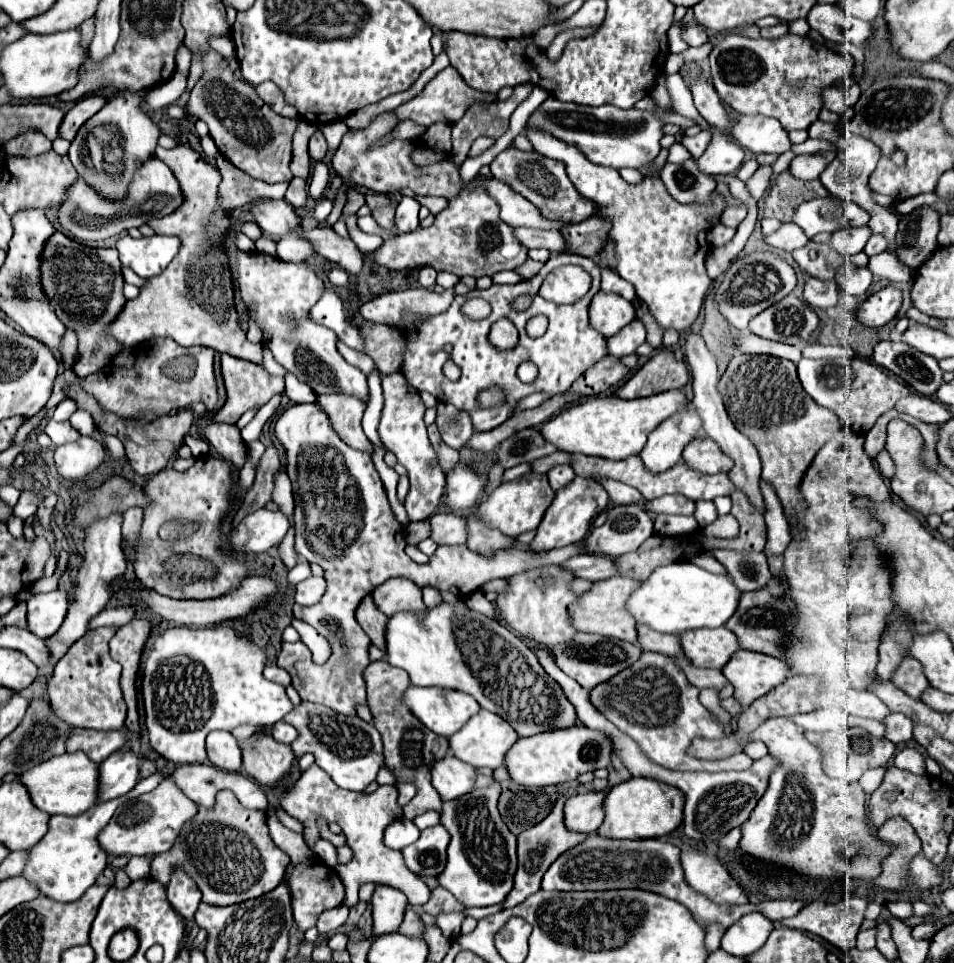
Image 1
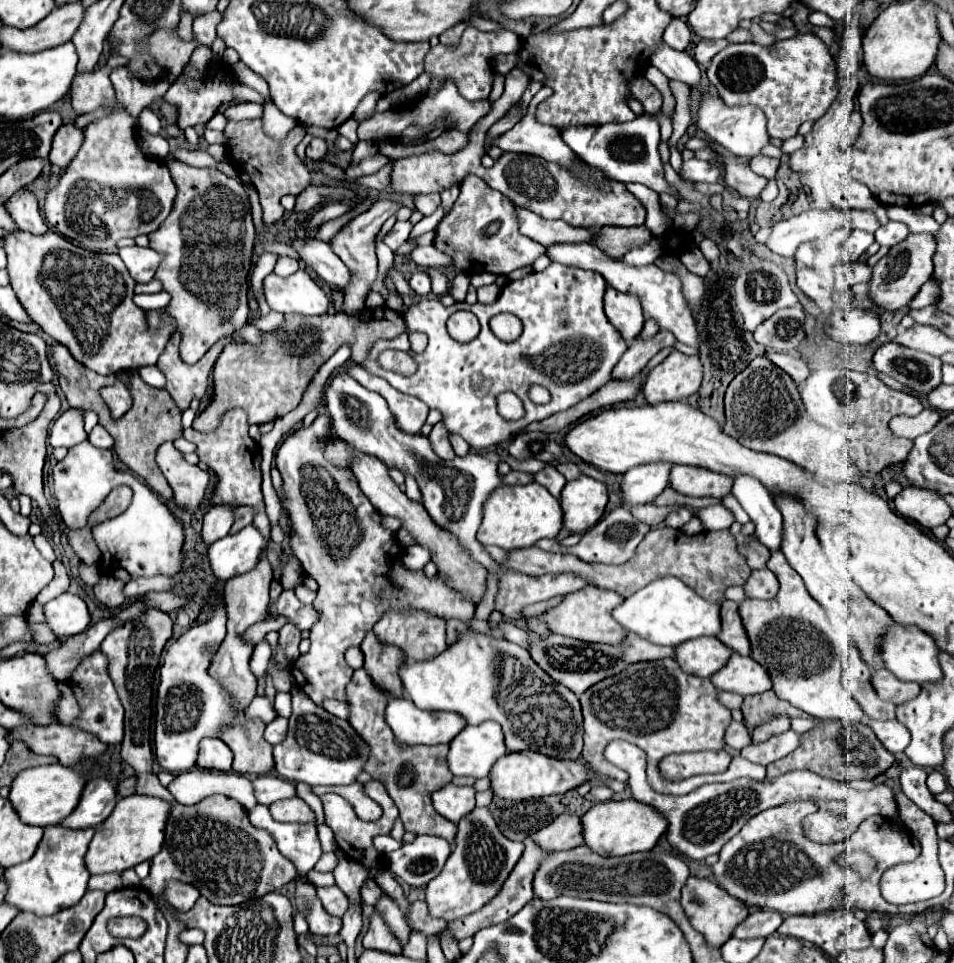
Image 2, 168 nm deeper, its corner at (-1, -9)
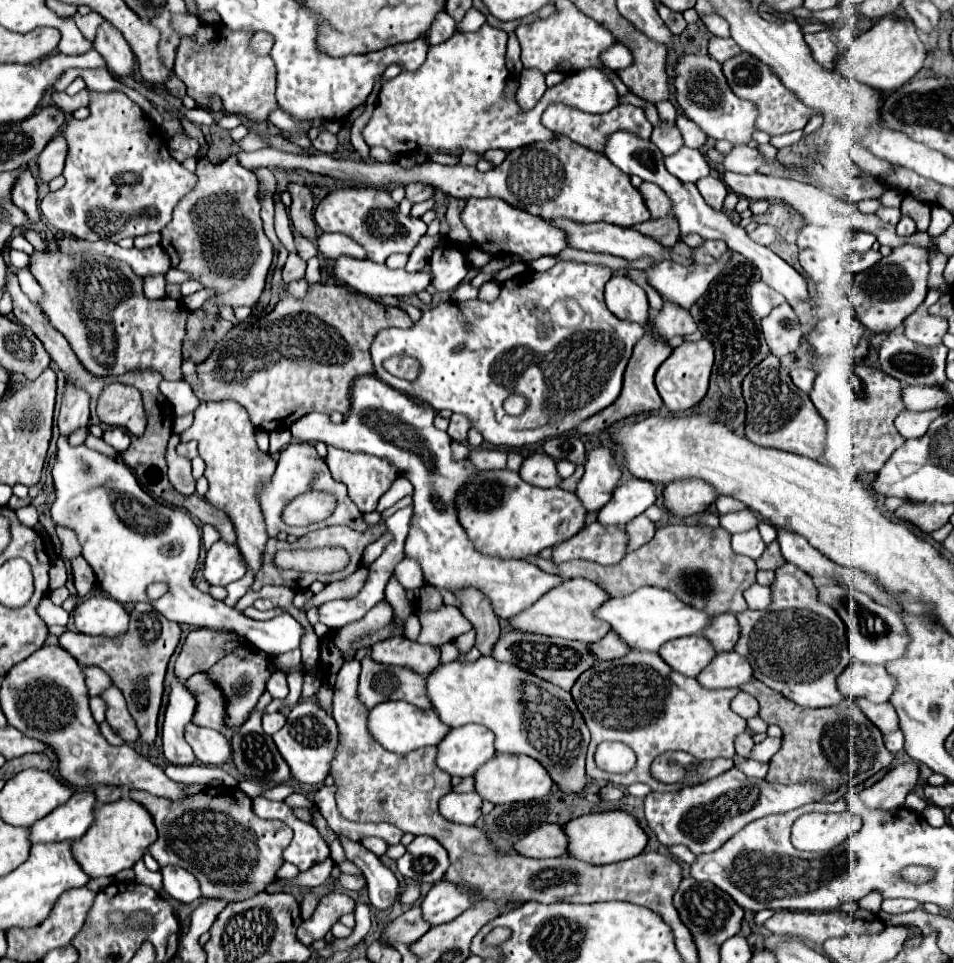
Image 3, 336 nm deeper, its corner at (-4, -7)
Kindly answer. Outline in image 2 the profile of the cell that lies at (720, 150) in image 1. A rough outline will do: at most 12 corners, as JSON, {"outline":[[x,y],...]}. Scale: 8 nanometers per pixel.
{"outline":[[698,158],[682,164],[682,178],[690,182],[722,182],[716,162]]}

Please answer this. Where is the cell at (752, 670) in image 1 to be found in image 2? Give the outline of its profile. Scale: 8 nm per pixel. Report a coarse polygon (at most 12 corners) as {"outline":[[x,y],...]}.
{"outline":[[740,654],[710,680],[744,698],[772,688],[764,666]]}

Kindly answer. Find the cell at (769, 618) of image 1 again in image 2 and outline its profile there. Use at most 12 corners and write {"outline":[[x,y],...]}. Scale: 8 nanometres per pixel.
{"outline":[[722,602],[718,640],[740,656],[750,656],[750,640],[738,604]]}

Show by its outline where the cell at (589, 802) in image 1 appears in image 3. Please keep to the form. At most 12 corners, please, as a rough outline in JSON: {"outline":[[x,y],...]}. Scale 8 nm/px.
{"outline":[[543,824],[513,846],[527,858],[567,852],[563,826]]}

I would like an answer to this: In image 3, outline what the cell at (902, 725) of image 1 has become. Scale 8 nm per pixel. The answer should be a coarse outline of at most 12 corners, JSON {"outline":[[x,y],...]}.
{"outline":[[891,732],[885,738],[889,752],[903,748],[903,732]]}

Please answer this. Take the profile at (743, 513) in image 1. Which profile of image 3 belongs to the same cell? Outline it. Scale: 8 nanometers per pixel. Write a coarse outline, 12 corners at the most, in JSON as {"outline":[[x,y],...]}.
{"outline":[[777,542],[765,548],[755,560],[759,570],[777,570],[785,558]]}

